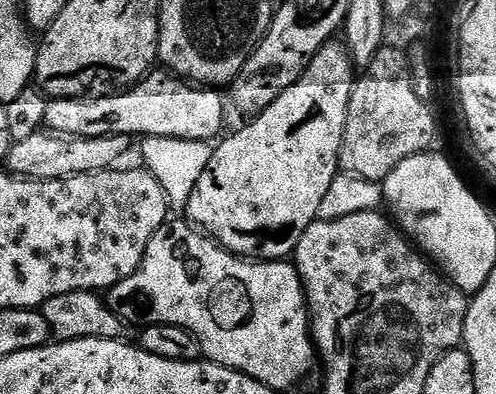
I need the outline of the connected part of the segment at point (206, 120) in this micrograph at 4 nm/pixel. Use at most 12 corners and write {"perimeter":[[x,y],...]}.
{"perimeter":[[168,71],[109,97],[54,97],[66,137],[211,142],[223,92]]}

